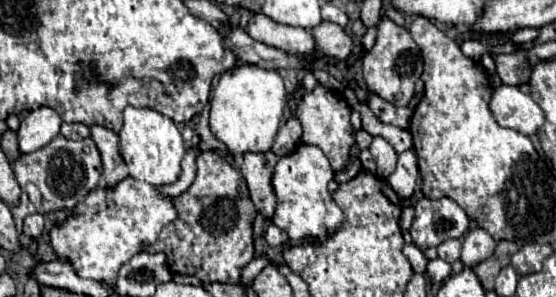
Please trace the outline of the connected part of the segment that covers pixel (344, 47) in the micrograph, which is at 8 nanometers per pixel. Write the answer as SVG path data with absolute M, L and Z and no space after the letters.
M322 22L318 28L312 28L312 36L316 42L316 50L324 56L346 60L354 48L352 36L344 32L342 26L332 22Z

